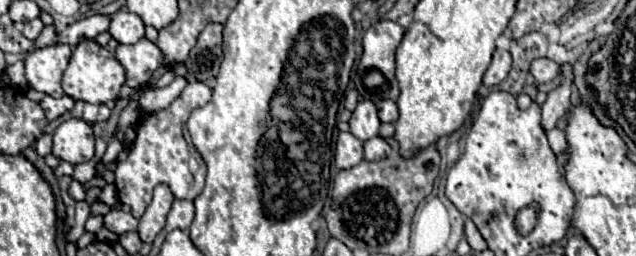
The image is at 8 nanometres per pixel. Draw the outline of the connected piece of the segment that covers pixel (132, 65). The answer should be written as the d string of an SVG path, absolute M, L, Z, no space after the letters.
M141 38L137 44L131 44L131 46L121 44L115 52L115 58L123 64L123 68L127 72L125 84L129 88L137 88L137 86L145 84L165 60L163 52L147 38Z

